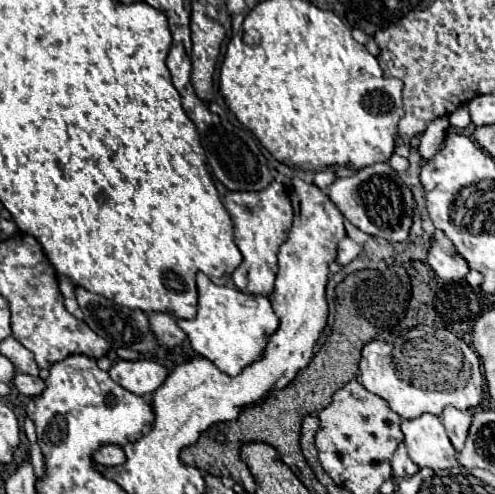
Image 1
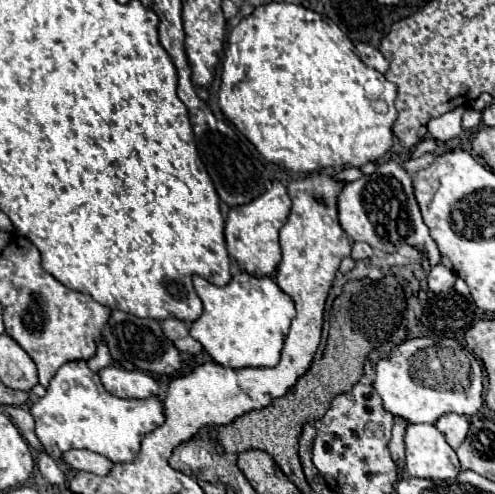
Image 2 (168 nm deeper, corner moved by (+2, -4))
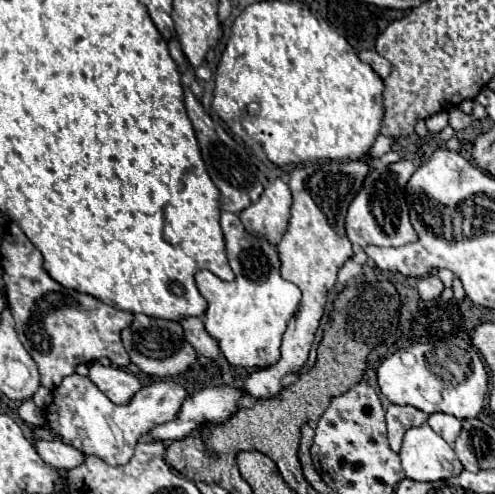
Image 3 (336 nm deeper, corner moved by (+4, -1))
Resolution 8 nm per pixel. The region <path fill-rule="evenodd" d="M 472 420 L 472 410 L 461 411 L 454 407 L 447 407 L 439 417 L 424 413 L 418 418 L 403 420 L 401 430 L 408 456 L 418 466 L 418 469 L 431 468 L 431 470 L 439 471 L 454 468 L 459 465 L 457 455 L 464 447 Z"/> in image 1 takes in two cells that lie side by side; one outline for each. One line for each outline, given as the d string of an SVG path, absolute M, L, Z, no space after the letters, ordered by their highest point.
M447 407L439 417L445 427L448 438L450 438L450 442L452 442L452 446L459 454L462 447L464 447L469 429L471 429L472 410L461 411L454 407Z
M424 413L401 423L408 456L419 468L445 470L459 465L456 452L440 417Z

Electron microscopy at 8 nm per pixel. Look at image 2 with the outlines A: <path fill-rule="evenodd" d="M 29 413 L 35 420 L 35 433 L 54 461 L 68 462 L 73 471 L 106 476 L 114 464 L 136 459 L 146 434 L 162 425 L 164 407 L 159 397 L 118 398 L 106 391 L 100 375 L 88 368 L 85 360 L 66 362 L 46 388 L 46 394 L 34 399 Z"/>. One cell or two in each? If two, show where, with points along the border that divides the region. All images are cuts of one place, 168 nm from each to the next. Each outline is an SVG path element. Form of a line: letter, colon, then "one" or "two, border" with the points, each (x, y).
A: two, border (62, 461), (61, 457), (70, 449), (82, 448), (101, 453), (114, 463)

